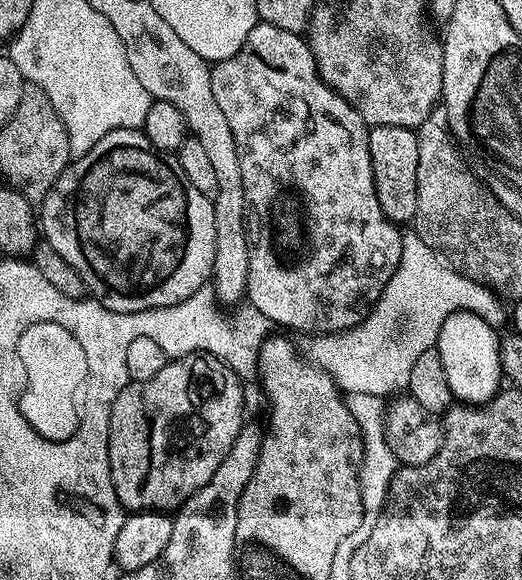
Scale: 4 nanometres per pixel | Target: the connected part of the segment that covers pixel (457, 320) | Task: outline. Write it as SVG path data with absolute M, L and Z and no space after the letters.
M453 310L442 322L435 349L446 366L446 379L457 401L466 404L485 404L502 388L500 370L500 340L496 332L474 312Z

